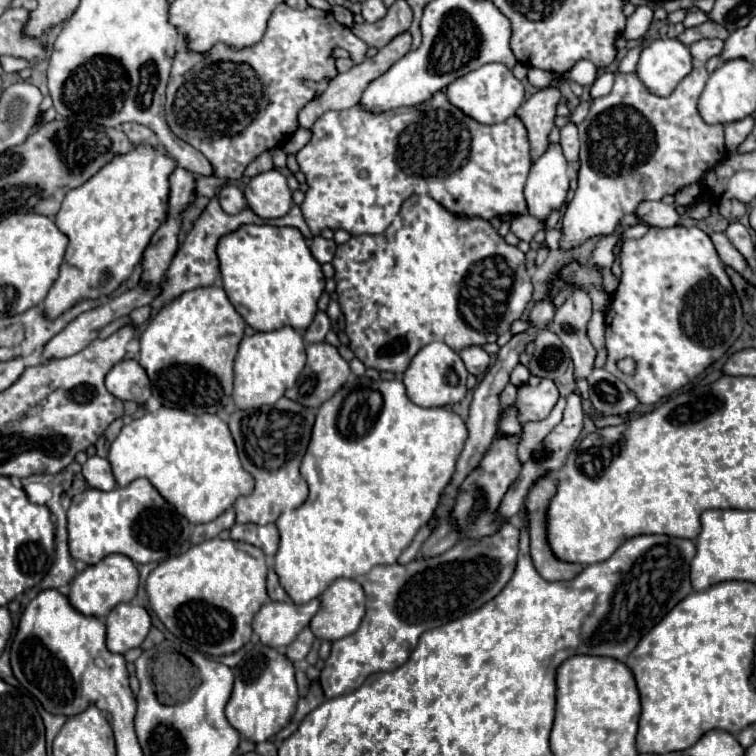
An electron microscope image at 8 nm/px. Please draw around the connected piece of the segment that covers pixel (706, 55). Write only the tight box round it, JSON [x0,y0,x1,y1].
[689,39,723,63]

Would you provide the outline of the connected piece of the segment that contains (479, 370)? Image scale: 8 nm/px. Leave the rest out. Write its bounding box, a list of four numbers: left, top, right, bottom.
[459,347,489,377]

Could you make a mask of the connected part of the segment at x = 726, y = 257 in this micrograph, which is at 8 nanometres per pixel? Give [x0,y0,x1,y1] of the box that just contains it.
[711,233,747,273]

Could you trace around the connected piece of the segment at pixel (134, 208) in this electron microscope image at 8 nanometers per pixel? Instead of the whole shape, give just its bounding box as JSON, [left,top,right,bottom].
[43,143,175,319]

